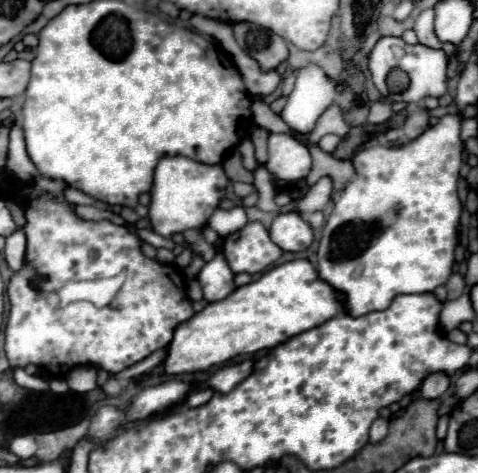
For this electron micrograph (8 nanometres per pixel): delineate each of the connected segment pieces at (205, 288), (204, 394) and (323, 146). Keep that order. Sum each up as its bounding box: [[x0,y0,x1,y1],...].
[[197,252,236,302],[185,388,214,408],[318,134,340,154]]

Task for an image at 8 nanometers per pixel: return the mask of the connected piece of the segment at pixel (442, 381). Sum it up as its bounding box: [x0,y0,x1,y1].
[420,374,450,400]

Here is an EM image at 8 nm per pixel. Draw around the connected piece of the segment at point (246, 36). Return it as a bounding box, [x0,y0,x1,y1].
[234,22,288,72]

